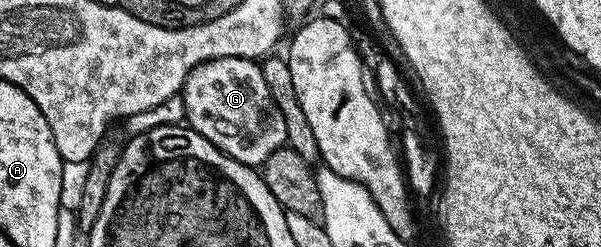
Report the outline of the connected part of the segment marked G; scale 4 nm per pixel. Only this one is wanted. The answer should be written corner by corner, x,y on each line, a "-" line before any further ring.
233,56
201,63
200,66
194,67
189,72
180,98
184,100
189,127
194,128
202,137
216,145
226,156
230,156
241,164
253,168
259,167
276,149
287,143
287,127
284,123
284,116
280,113
274,100
270,98
262,67
255,60

